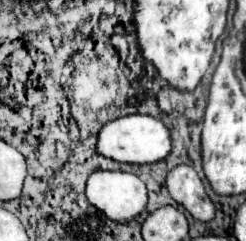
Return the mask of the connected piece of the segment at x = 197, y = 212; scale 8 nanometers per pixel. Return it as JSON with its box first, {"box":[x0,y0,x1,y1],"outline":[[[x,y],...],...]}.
{"box":[166,165,214,221],"outline":[[[190,165],[174,167],[166,177],[166,187],[172,199],[198,221],[212,221],[214,219],[214,203],[206,195],[206,189],[198,177],[198,173]]]}

